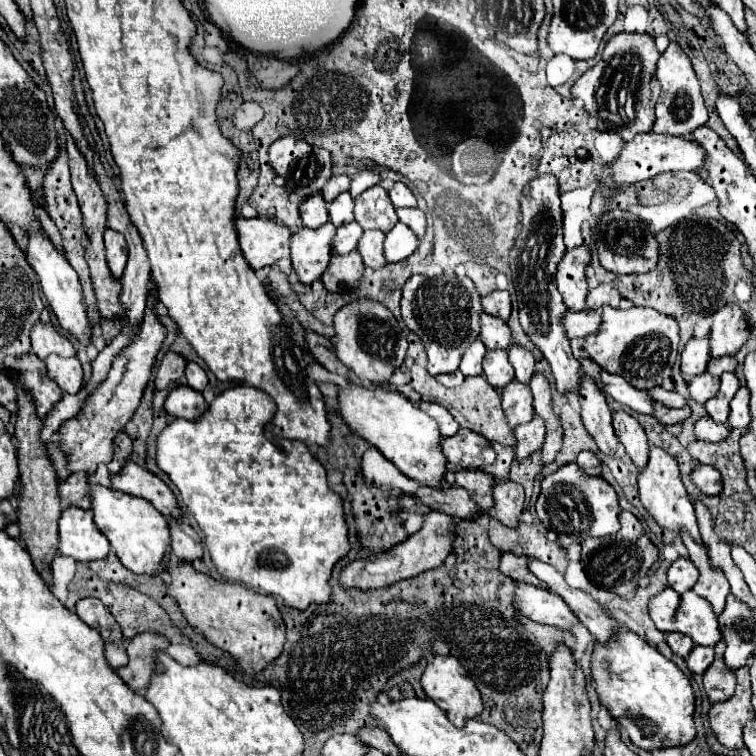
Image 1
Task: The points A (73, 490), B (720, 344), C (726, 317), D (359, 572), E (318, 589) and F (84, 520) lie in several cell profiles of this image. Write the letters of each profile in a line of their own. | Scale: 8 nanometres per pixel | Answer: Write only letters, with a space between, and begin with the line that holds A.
A
B C
D
E
F

